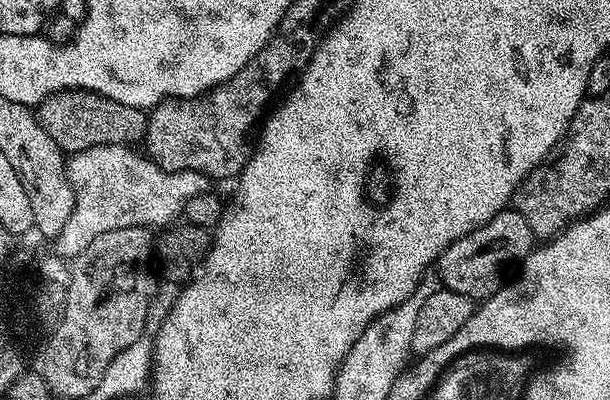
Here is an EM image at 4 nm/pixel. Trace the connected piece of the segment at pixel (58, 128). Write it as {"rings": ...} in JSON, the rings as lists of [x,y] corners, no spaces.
{"rings":[[[60,90],[58,94],[50,94],[47,100],[43,100],[41,105],[36,107],[35,113],[37,123],[41,125],[43,132],[47,132],[47,136],[51,136],[51,140],[55,140],[55,144],[59,144],[59,148],[69,156],[96,146],[123,146],[140,143],[144,139],[145,129],[149,123],[146,111],[131,108],[127,104],[119,104],[115,100],[104,98],[90,90]]]}

